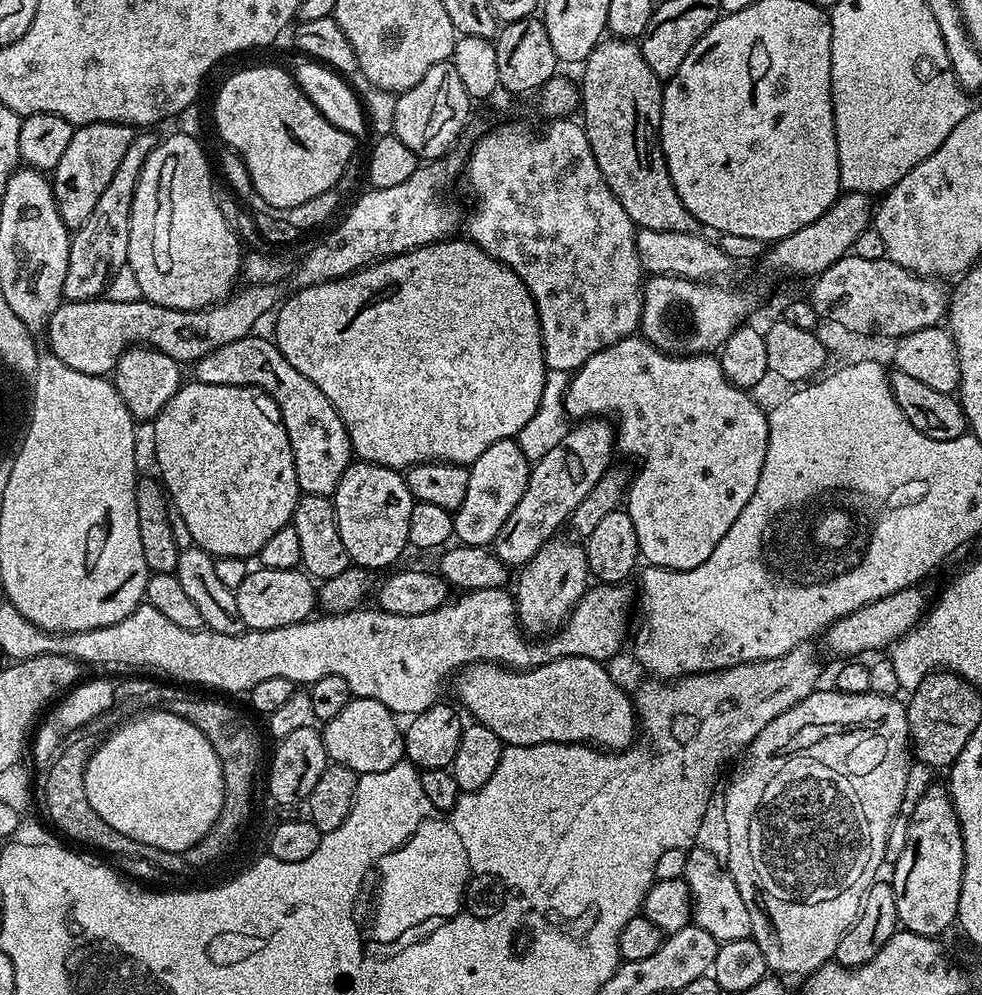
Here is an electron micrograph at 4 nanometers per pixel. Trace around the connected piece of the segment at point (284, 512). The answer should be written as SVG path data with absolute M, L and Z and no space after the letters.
M199 382L191 383L181 383L180 388L174 394L174 398L170 398L170 402L166 402L166 406L162 406L162 410L156 415L155 420L151 421L152 444L156 447L156 464L160 467L159 479L162 481L165 493L170 497L170 504L175 515L182 522L186 522L186 527L190 530L190 538L195 547L200 548L203 552L208 552L213 558L221 556L255 557L262 550L266 538L278 534L278 530L282 530L282 526L292 523L292 515L302 495L294 470L294 454L290 450L290 438L286 434L282 414L276 403L260 388L251 388L248 384L214 386L213 384L201 384Z

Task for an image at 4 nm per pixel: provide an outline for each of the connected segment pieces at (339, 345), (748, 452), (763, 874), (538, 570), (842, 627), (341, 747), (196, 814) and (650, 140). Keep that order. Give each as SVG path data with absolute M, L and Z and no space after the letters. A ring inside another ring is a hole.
M456 239L424 244L421 248L378 260L367 268L359 268L349 276L293 291L293 296L289 300L287 297L275 313L274 343L277 350L286 358L286 362L290 362L290 366L294 366L294 370L298 370L298 374L306 374L306 378L310 378L310 382L314 382L314 386L318 386L318 390L322 390L322 394L330 398L346 426L353 453L361 461L397 470L407 470L416 464L429 462L471 466L480 457L482 450L486 450L486 446L494 446L494 442L499 440L516 438L530 418L534 418L542 397L546 371L534 298L530 290L526 290L518 274L514 274L514 270L486 254L486 250L482 250L471 240Z
M633 334L627 336L625 340L620 340L614 346L606 346L606 350L598 350L598 354L591 356L582 367L571 373L568 381L568 389L564 394L564 408L567 415L572 418L592 418L597 414L608 414L604 412L648 412L644 416L644 421L640 424L640 429L636 432L636 448L644 455L644 465L636 472L636 477L632 476L630 483L627 485L626 491L626 511L630 522L634 522L634 534L638 534L638 546L640 547L640 555L653 568L666 568L669 572L685 572L686 570L694 570L698 566L702 566L702 562L706 562L706 558L710 558L710 554L714 554L714 546L718 546L718 542L722 542L722 538L726 538L726 530L730 530L730 526L734 526L734 518L738 518L738 514L742 514L742 506L746 506L746 502L750 502L750 498L754 498L754 490L758 490L758 478L762 478L762 466L766 462L766 446L768 445L768 412L760 409L754 401L751 400L749 393L742 388L736 388L726 378L726 374L722 370L719 359L712 354L703 354L696 356L670 356L666 352L659 352L655 345L649 340L641 338L639 335Z
M817 690L812 692L806 698L802 698L794 706L790 706L790 710L786 710L786 714L778 714L778 718L774 718L774 722L770 722L770 726L766 726L766 730L762 730L755 736L752 743L748 745L743 753L744 761L740 764L740 769L732 776L732 781L728 784L728 789L724 792L724 824L728 827L728 858L726 857L726 867L731 874L734 883L738 886L738 892L742 896L742 901L746 904L746 910L750 912L751 921L751 939L756 941L756 944L762 950L762 954L766 958L769 969L773 973L779 974L781 977L789 978L788 976L800 976L799 978L807 978L812 975L824 964L829 963L835 957L838 950L838 942L842 942L842 934L846 934L850 930L850 926L856 921L857 914L860 913L860 903L864 901L864 896L868 892L870 885L877 883L878 876L876 871L880 867L885 867L886 861L886 834L890 834L890 826L894 822L894 818L901 815L904 804L904 795L908 792L908 756L910 760L910 737L908 735L908 710L903 703L900 704L892 696L876 696L875 691L863 692L862 694L846 694L845 692L837 692L829 690Z
M548 540L520 569L514 587L516 618L525 633L551 633L563 625L573 606L584 597L590 587L588 550L583 543L572 540ZM580 543L580 544L575 544ZM589 580L589 581L588 581ZM552 628L552 629L551 629Z
M917 586L898 590L886 598L878 598L878 602L870 602L846 614L827 628L826 638L829 646L838 655L844 656L840 658L860 658L863 657L860 656L863 652L876 652L884 647L887 649L924 619L930 607L930 599L928 600L922 589L923 587Z
M365 696L353 698L340 713L330 718L322 728L324 745L329 761L341 764L358 774L390 770L401 763L404 755L404 734L397 717L382 702Z
M164 710L145 711L143 714L129 719L132 721L122 725L117 732L110 733L101 742L100 749L97 752L95 749L89 755L88 765L84 768L84 785L86 786L86 798L90 802L90 806L94 806L94 814L98 814L98 818L102 818L102 822L106 822L106 826L114 826L114 830L132 838L134 842L145 843L146 846L157 847L158 850L183 854L187 848L199 842L214 826L214 822L224 805L224 779L222 778L222 766L218 762L218 754L214 754L214 746L210 746L210 742L202 734L202 730L198 730L198 726L194 726L174 710L162 711Z
M605 38L584 60L582 71L584 77L578 80L578 108L581 113L584 111L584 133L590 142L590 150L594 150L594 162L598 162L598 170L602 170L602 178L606 178L606 186L610 186L614 198L622 202L622 210L626 210L637 229L695 233L698 228L696 219L690 210L686 210L682 198L678 198L678 190L674 190L674 182L668 173L668 159L660 145L662 81L650 66L646 66L639 43Z

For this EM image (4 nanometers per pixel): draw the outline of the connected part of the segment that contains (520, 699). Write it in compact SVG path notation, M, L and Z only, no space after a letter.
M560 656L523 670L469 664L455 673L456 696L464 703L463 711L468 711L475 723L494 730L506 746L587 744L619 752L633 747L637 739L636 705L604 668L601 661L581 656Z

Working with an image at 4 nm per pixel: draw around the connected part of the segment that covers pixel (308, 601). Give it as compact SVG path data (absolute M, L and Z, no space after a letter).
M259 566L253 567L248 573L246 582L234 589L238 602L238 614L245 629L261 632L262 630L278 630L278 626L294 626L313 615L312 607L318 604L318 588L311 576L300 568L290 570L270 570Z

